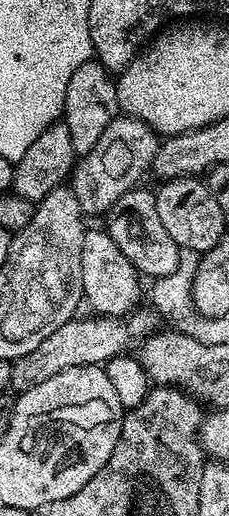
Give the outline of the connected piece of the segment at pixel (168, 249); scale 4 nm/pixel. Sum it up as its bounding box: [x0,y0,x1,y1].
[105,188,180,279]

